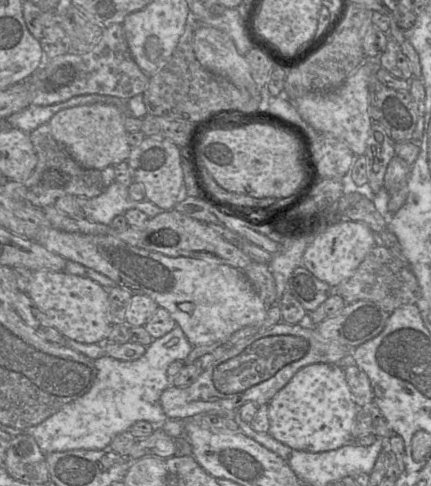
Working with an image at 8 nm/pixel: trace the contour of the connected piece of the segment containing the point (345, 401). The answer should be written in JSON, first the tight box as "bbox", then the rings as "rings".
{"bbox":[267,363,359,453],"rings":[[[315,363],[303,367],[267,406],[268,433],[292,449],[310,453],[335,450],[351,442],[359,409],[353,400],[344,369],[334,363]]]}

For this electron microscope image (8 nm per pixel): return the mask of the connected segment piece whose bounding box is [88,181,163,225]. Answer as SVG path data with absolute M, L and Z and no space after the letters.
M113 182L102 194L92 199L90 219L93 222L110 225L113 218L123 215L129 209L138 209L150 218L163 212L161 208L148 200L141 202L130 198L128 187Z

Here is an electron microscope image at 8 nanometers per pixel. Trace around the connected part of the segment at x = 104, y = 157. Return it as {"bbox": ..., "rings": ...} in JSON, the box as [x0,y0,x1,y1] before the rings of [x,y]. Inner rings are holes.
{"bbox":[48,103,131,170],"rings":[[[94,103],[62,109],[53,115],[48,125],[53,137],[80,166],[100,170],[127,161],[129,157],[131,147],[124,128],[125,114],[128,113],[117,106]]]}

